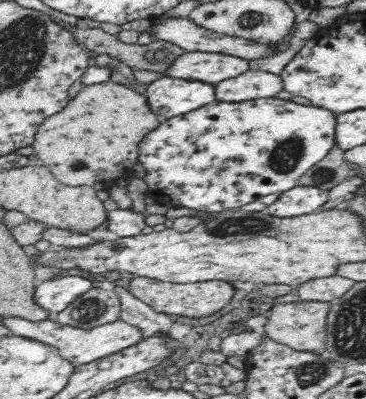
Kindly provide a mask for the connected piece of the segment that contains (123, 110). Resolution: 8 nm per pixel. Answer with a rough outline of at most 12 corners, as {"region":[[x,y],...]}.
{"region":[[83,87],[39,125],[34,155],[59,182],[132,175],[161,122],[143,95]]}

